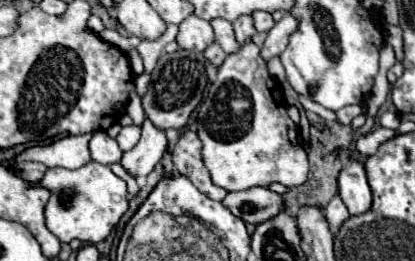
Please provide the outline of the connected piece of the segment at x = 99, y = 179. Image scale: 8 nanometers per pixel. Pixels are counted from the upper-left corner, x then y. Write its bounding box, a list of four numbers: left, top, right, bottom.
[34,161,128,245]

